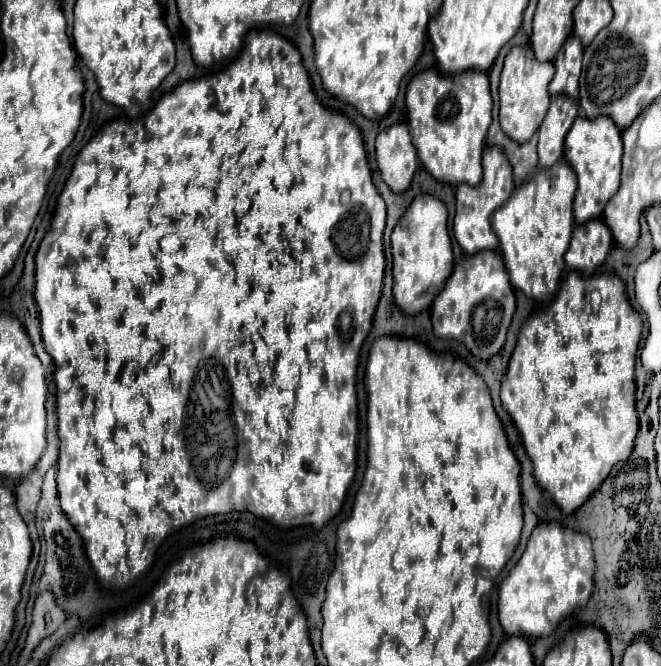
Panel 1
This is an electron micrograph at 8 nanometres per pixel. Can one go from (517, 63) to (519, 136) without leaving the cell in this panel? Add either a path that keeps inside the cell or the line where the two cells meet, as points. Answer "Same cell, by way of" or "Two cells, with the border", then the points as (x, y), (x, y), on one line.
Same cell, by way of (521, 68), (517, 107), (517, 116)

